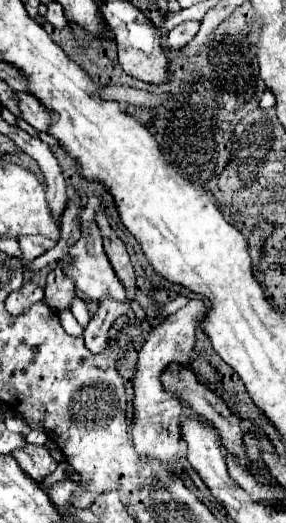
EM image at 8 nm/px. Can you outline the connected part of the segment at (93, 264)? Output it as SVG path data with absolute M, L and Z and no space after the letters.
M90 196L86 208L82 210L80 214L80 228L82 228L82 234L78 238L78 242L74 246L70 246L68 250L68 258L72 258L72 262L66 266L66 276L74 280L76 288L80 288L90 300L100 300L104 296L112 296L116 300L128 300L126 298L126 292L124 292L124 286L120 284L118 276L114 274L108 258L106 258L106 252L102 248L102 236L100 236L100 228L96 226L94 222L94 214L96 214L96 206L100 204L102 200L96 198L96 196Z

